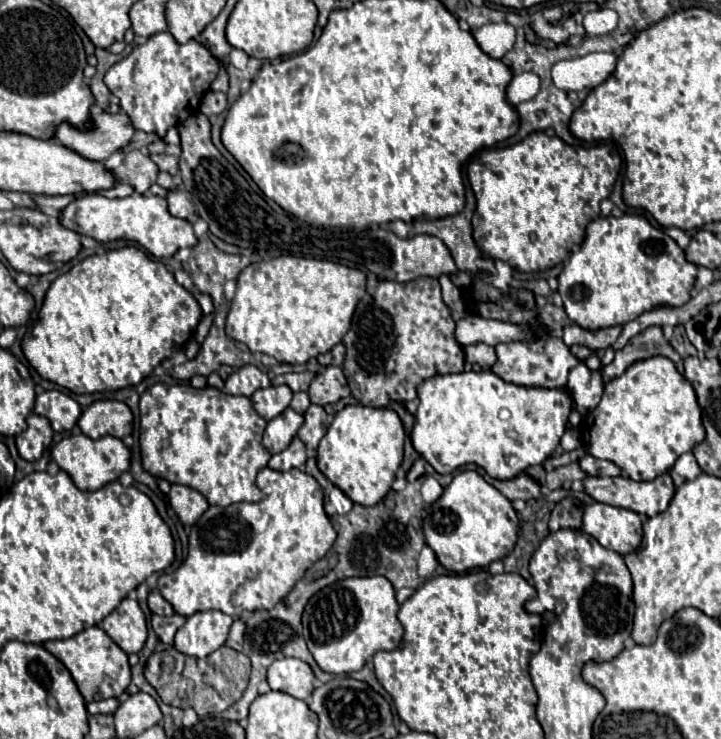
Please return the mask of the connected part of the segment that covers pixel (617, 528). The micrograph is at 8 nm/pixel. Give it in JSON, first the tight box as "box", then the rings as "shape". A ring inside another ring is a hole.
{"box":[583,502,643,554],"shape":[[[593,502],[583,512],[583,532],[597,538],[597,542],[617,554],[629,554],[639,548],[643,540],[641,518],[633,510],[615,508]]]}

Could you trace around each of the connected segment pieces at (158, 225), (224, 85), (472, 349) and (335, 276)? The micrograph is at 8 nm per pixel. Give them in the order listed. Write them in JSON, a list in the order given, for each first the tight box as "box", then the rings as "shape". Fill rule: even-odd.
[{"box":[59,194,197,258],"shape":[[[85,194],[77,196],[73,202],[69,202],[59,216],[59,222],[81,234],[89,236],[97,242],[111,242],[111,240],[133,240],[139,246],[143,246],[147,252],[151,252],[155,258],[169,258],[179,248],[191,248],[197,244],[197,238],[193,234],[193,226],[187,220],[179,220],[169,214],[167,200],[153,194],[133,194],[129,198],[105,198],[99,194]]]},{"box":[211,62,229,92],"shape":[[[219,62],[220,70],[217,75],[217,78],[211,83],[211,91],[223,91],[227,92],[229,89],[229,77],[226,67],[222,62]]]},{"box":[465,342,495,368],"shape":[[[483,342],[471,344],[465,348],[465,358],[471,364],[479,364],[481,368],[489,368],[491,364],[495,364],[495,350]]]},{"box":[227,253,365,364],"shape":[[[284,253],[279,258],[273,258],[273,260],[267,260],[267,262],[255,262],[255,264],[249,264],[237,278],[237,292],[235,292],[235,298],[231,300],[231,306],[229,306],[229,314],[227,314],[227,336],[231,336],[233,340],[237,342],[243,342],[247,344],[247,348],[251,352],[261,352],[261,354],[269,354],[273,358],[277,358],[279,362],[287,362],[287,364],[305,364],[309,358],[315,358],[323,352],[329,352],[333,346],[337,346],[343,336],[347,334],[349,326],[351,326],[351,318],[353,318],[353,312],[355,312],[355,306],[357,302],[365,296],[365,274],[361,270],[355,270],[355,268],[347,268],[343,264],[335,264],[335,262],[329,262],[329,260],[317,260],[317,258],[299,258],[299,256],[293,256],[292,254]]]}]

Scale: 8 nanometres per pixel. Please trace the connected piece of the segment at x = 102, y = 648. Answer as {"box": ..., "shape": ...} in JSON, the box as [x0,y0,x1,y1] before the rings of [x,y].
{"box":[43,626,131,702],"shape":[[[91,626],[91,628],[79,632],[77,636],[67,638],[67,640],[49,640],[43,646],[71,672],[85,702],[119,698],[131,682],[127,654],[103,632],[101,626]]]}

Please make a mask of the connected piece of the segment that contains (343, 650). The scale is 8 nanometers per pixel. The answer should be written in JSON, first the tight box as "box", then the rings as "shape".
{"box":[303,576,403,674],"shape":[[[383,576],[345,578],[319,590],[303,612],[303,638],[319,668],[329,674],[351,674],[361,670],[379,650],[395,650],[403,638],[397,620],[399,604],[391,582]]]}

